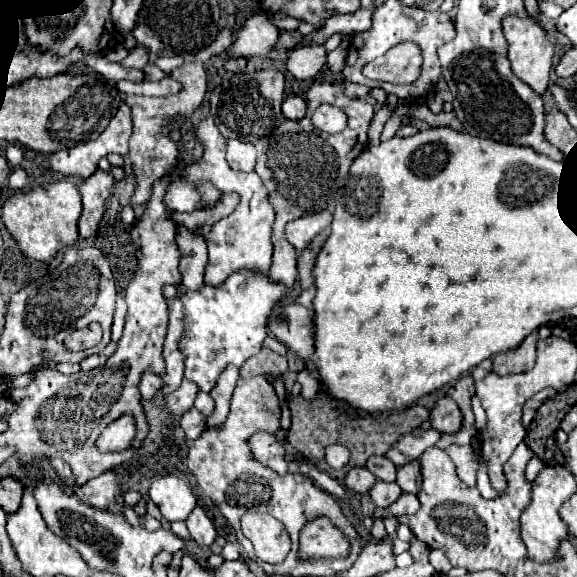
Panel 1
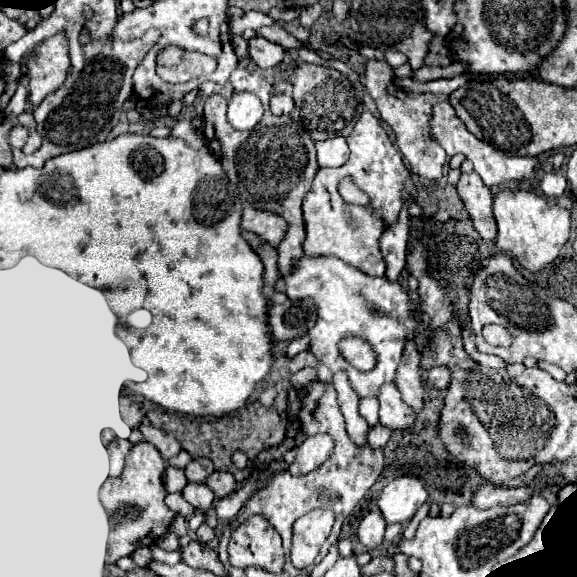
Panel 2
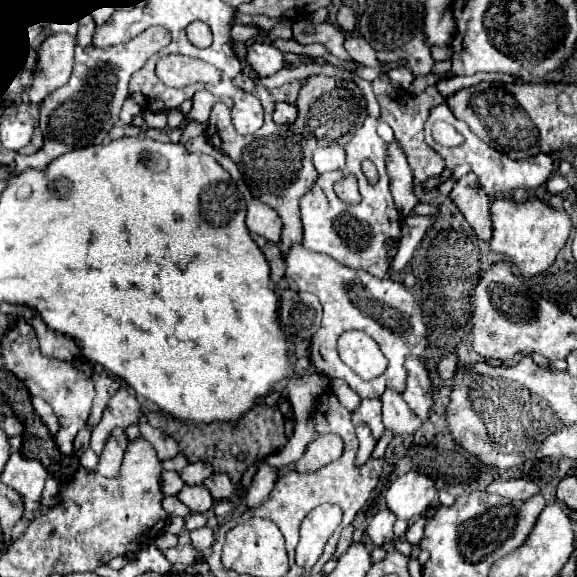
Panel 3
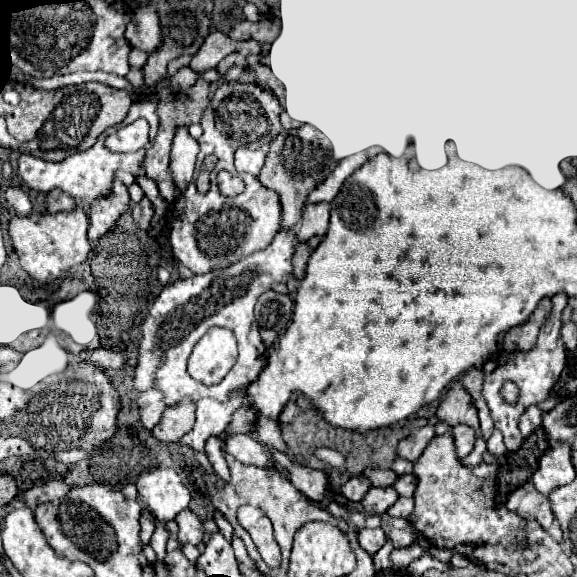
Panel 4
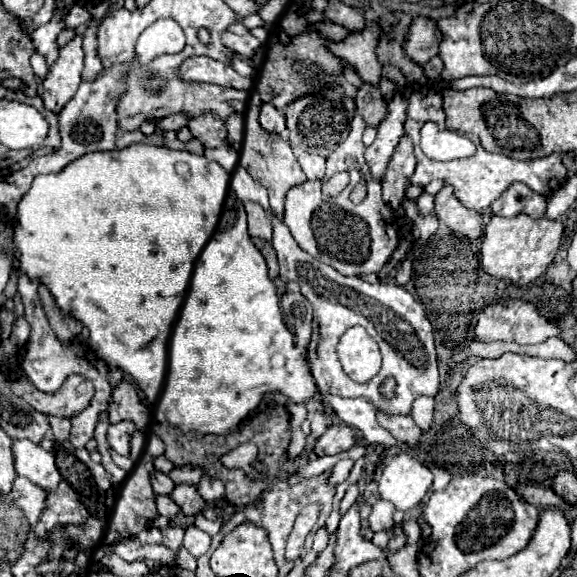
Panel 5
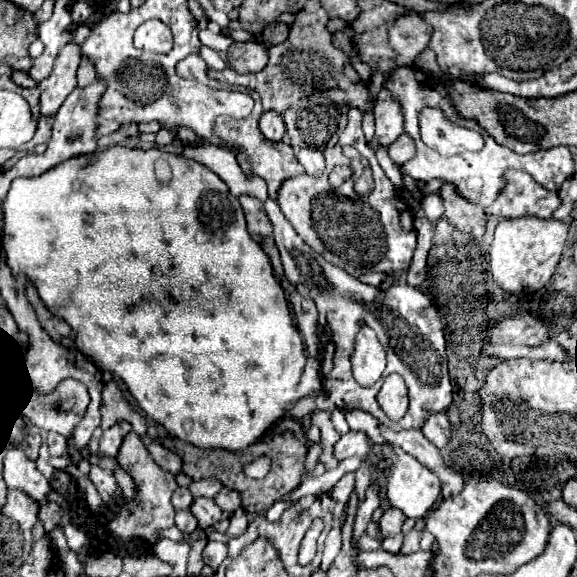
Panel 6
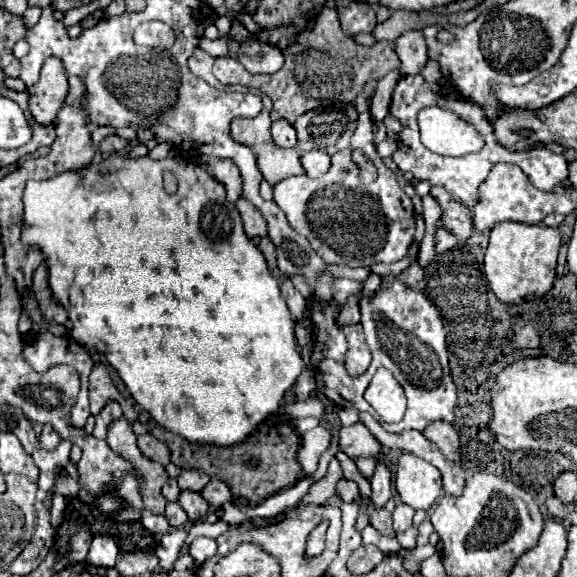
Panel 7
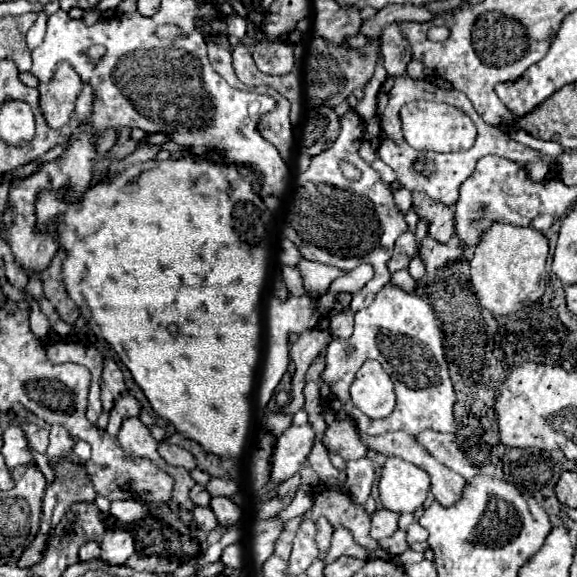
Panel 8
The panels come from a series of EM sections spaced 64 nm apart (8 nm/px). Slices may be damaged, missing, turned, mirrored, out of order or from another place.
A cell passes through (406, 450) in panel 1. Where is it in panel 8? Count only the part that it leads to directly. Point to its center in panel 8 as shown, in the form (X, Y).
(178, 457)

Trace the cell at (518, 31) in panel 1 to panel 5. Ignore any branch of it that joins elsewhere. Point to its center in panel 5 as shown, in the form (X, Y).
(63, 81)

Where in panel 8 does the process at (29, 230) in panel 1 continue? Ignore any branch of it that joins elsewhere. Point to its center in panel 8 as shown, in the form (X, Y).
(509, 267)

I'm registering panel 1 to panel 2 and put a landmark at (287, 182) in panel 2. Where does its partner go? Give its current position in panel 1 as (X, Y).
(288, 186)

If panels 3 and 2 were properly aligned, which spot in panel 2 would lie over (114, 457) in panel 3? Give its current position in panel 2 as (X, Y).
(117, 455)

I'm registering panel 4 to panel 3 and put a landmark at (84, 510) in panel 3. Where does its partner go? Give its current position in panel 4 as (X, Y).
(492, 510)

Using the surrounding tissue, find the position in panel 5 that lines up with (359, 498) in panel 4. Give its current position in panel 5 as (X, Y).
(206, 496)

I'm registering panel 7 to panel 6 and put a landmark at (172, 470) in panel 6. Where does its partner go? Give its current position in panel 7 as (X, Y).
(161, 458)

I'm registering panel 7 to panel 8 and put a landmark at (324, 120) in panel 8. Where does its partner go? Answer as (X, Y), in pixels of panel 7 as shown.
(341, 120)

